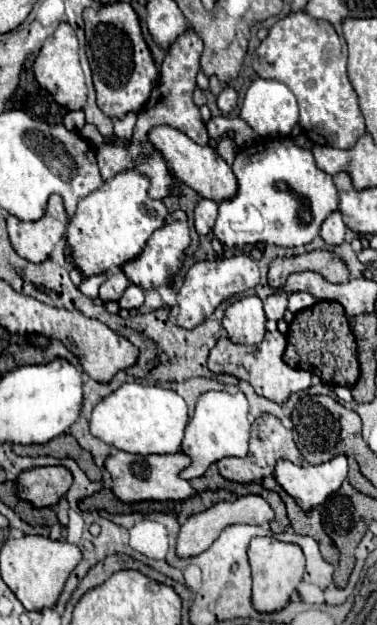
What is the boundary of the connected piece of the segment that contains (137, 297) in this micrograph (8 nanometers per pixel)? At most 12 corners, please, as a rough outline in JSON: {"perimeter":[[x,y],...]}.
{"perimeter":[[130,284],[118,304],[138,310],[144,304],[144,292]]}

